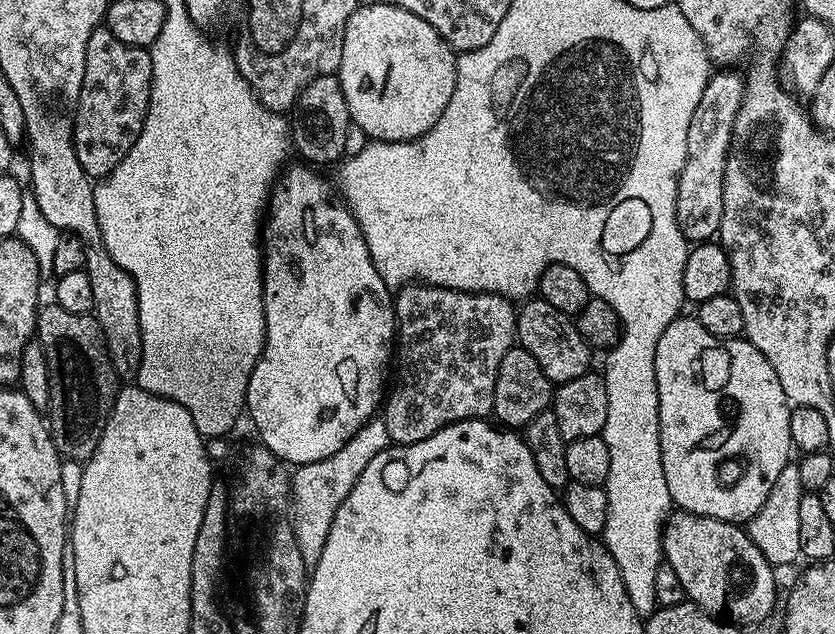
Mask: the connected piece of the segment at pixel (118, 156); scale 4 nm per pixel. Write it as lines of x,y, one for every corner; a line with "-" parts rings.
97,27
90,34
86,50
86,70
80,96
74,102
75,124
73,126
73,148
77,152
82,170
93,181
100,182
111,175
122,158
130,154
130,146
142,134
144,119
148,113
148,103
152,93
152,53
146,48
131,48
118,42
107,27

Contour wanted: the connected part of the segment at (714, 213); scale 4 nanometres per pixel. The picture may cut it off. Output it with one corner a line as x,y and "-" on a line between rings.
701,98
694,110
688,135
688,160
680,172
676,191
676,219
692,242
708,242
719,233
724,209
724,175
730,168
723,159
725,141
730,140
728,104
718,106
716,98

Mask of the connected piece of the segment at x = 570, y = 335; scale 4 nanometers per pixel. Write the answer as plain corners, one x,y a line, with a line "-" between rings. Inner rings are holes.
532,298
525,304
528,305
519,309
516,318
516,339
519,347
534,354
538,366
542,366
542,374
546,374
546,378
551,380
553,385
559,386
589,371
590,346
576,329
575,323
542,299

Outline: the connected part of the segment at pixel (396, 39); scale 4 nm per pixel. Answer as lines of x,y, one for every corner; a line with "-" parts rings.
375,2
372,5
357,7
354,14
350,14
350,18
344,27
344,41
342,42
342,62
340,63
340,71
338,79
344,97
348,103
348,109
352,115
353,125
368,135
376,142
387,142
390,144
398,144
401,142
416,142
421,136
428,135
432,128
435,127
440,115
450,102
454,94
456,86
456,57
457,53
449,48
448,44
438,34
438,30
434,30
434,26
430,26
430,22
426,22
422,18
418,18
418,14
410,14
410,10
402,10
398,6
390,6
387,2

